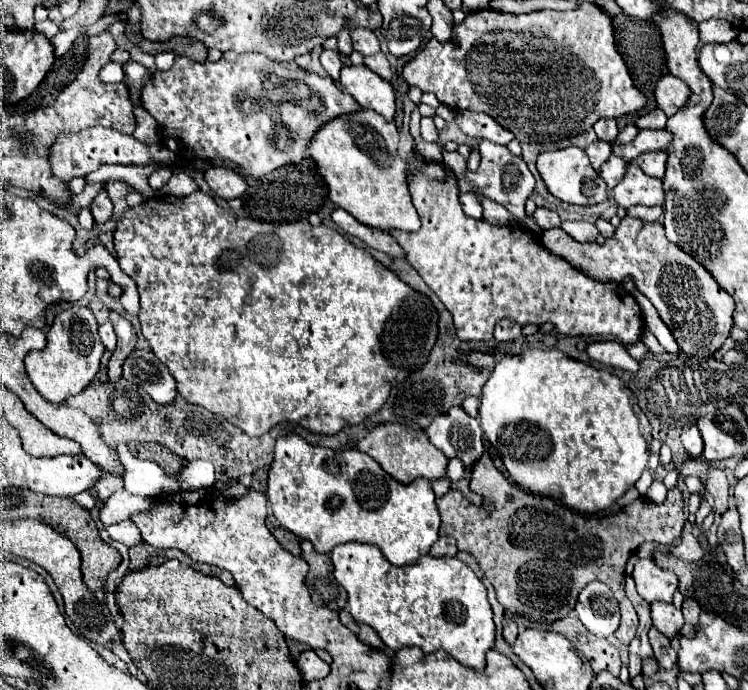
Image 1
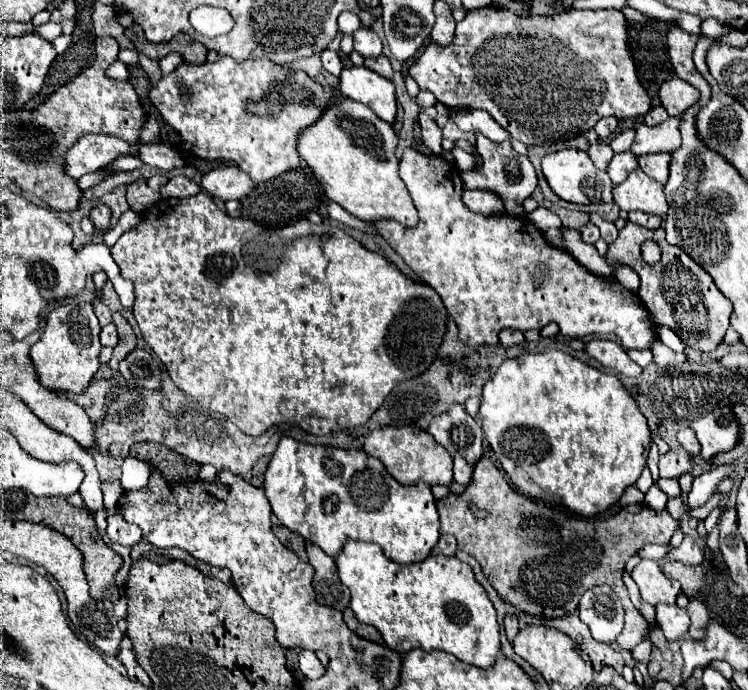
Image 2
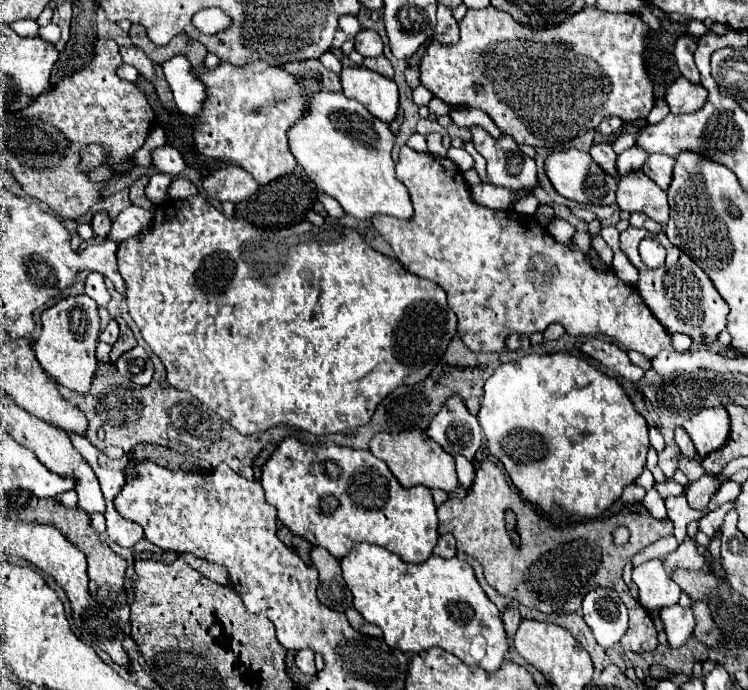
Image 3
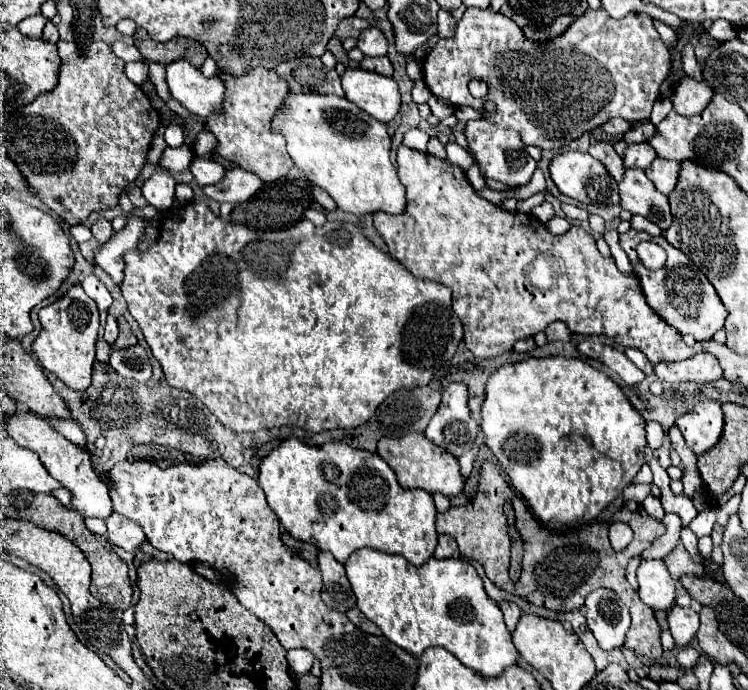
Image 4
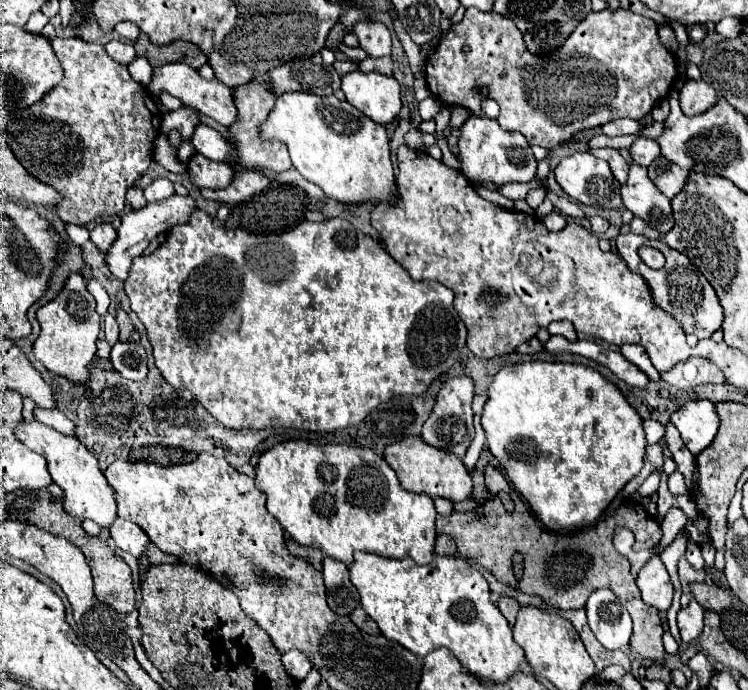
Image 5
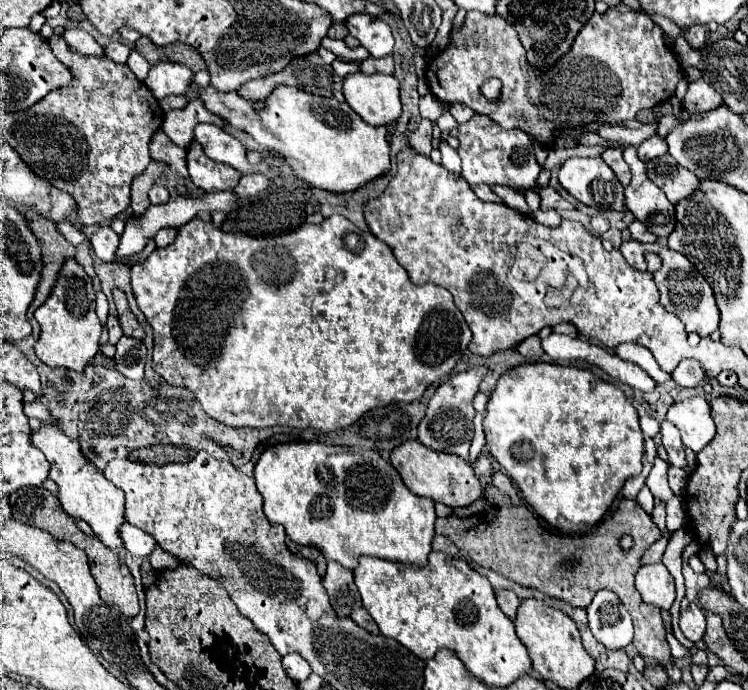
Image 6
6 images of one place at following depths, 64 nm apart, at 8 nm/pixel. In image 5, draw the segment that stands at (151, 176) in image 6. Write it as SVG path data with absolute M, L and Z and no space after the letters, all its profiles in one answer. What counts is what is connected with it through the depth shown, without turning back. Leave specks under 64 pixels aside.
M128 188L128 194L126 194L126 200L128 200L128 204L134 208L134 210L138 210L138 208L144 208L146 206L146 200L144 200L144 192L140 190L140 188Z

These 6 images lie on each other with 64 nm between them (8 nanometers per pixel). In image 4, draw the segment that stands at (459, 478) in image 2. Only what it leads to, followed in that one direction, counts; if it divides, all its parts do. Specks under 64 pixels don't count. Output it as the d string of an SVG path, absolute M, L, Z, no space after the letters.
M474 448L474 450L470 450L470 452L464 452L464 454L458 458L458 462L460 462L460 474L462 474L464 478L470 476L472 464L474 464L474 460L476 460L476 454L478 454L478 448Z

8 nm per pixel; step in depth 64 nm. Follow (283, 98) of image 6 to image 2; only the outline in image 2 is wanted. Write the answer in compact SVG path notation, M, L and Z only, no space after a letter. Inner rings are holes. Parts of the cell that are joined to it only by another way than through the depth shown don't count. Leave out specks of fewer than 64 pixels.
M176 52L166 54L164 58L160 58L160 60L158 60L162 74L170 74L170 72L180 64L180 62L182 62L182 56L180 56L180 54L176 54ZM344 98L332 104L312 128L300 134L298 152L322 184L328 200L340 204L352 216L370 224L378 220L396 220L414 228L418 224L418 212L398 176L398 158L394 156L396 144L398 136L388 122L380 120L368 106Z

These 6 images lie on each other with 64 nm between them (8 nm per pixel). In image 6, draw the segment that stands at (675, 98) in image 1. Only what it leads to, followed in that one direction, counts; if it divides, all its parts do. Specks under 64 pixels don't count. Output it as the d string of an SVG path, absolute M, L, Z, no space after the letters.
M704 80L690 82L686 96L684 96L684 110L688 114L698 114L698 112L708 112L712 108L718 108L722 104L720 94Z

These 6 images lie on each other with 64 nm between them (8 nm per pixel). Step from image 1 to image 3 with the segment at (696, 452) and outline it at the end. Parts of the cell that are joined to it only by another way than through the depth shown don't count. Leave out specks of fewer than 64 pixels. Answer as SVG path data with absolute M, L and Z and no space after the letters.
M684 428L676 430L676 444L678 444L678 448L680 448L684 458L694 458L696 456L696 446L690 440L690 436L684 432Z

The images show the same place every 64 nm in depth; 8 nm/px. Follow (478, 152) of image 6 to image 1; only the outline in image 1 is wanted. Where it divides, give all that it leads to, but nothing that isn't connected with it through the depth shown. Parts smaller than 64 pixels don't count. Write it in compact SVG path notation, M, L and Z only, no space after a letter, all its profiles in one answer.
M482 140L480 146L478 146L478 152L482 156L480 160L480 168L476 174L472 172L466 172L464 176L472 182L476 182L476 186L480 188L480 192L488 198L492 198L494 202L500 202L502 206L506 206L514 216L518 218L524 218L524 204L528 200L528 196L532 194L534 190L534 176L530 174L526 162L520 158L520 156L512 156L508 152L506 146L500 146L500 144L494 144L494 142L488 142L488 140Z

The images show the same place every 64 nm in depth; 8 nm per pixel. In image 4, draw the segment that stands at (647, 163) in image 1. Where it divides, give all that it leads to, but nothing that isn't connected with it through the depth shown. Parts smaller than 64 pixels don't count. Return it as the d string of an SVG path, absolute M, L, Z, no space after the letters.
M654 158L654 162L646 168L646 176L654 182L654 186L662 194L670 194L672 188L676 186L678 170L680 170L680 164L678 162L664 160L664 158Z

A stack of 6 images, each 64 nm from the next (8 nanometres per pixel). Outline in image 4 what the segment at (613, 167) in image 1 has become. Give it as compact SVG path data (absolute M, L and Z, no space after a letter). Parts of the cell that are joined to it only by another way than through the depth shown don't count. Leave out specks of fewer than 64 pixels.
M640 142L640 144L630 144L622 156L624 168L648 168L648 164L656 158L656 152L652 152L652 148L648 148L648 142Z

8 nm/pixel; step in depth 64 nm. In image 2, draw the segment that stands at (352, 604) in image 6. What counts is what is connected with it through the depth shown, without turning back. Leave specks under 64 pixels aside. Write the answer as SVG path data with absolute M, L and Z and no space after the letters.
M306 542L306 554L314 566L312 586L316 592L316 602L336 610L344 610L350 604L350 592L336 576L336 562L332 556L320 552L320 548Z

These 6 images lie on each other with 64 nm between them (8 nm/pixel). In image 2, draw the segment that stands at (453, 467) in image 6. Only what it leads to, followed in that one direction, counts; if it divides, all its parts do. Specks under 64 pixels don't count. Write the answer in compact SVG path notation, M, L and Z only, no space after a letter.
M396 426L376 428L374 432L370 432L364 438L362 448L370 456L380 458L384 468L404 486L414 484L414 482L426 482L430 486L434 486L434 484L450 486L452 484L452 458L448 456L448 452L444 452L436 444L436 440L432 440L432 436L428 436L426 430L410 428L410 426L404 426L404 428L396 428Z

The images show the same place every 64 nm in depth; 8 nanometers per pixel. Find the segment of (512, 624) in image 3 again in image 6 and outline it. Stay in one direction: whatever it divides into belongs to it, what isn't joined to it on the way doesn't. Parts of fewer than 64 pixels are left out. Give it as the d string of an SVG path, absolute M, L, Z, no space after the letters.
M500 590L500 592L496 592L496 598L498 598L498 606L500 606L500 610L502 610L510 620L514 620L514 618L516 618L518 604L520 604L518 596L516 596L514 592Z

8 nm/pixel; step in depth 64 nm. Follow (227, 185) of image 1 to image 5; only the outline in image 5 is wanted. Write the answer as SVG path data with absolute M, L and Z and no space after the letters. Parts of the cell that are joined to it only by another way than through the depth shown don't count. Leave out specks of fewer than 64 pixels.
M236 170L228 188L218 188L218 190L204 188L200 192L208 200L216 200L216 202L222 202L222 204L236 204L236 202L244 202L250 196L262 192L268 184L270 184L270 180L266 176L262 176L260 172Z

